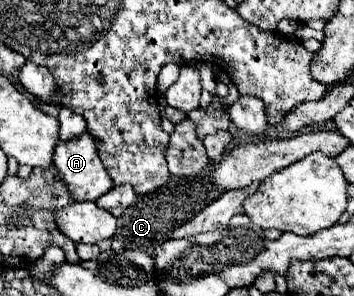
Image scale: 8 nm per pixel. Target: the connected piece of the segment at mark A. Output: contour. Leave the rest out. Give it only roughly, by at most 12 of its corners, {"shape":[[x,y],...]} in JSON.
{"shape":[[90,133],[54,147],[56,179],[74,201],[114,187]]}

